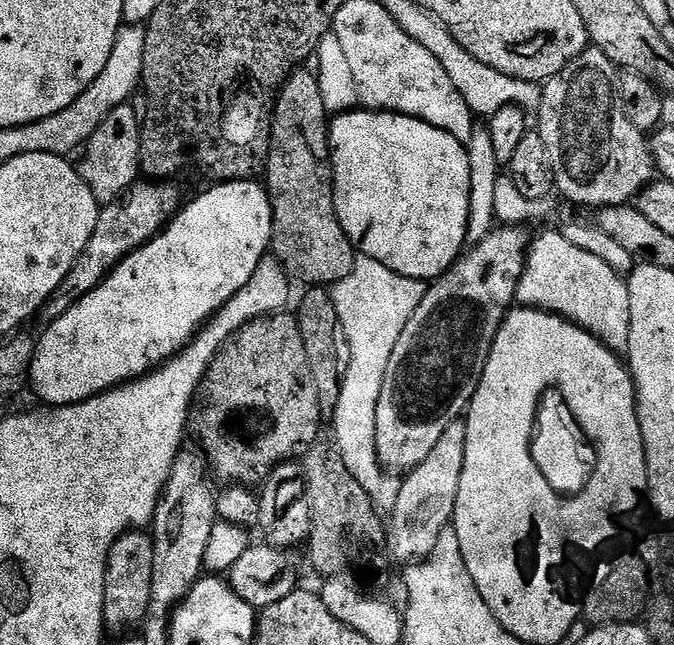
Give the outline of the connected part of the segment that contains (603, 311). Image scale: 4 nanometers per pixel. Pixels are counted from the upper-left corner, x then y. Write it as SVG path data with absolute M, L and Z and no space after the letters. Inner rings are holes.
M563 231L544 232L527 249L524 273L516 291L517 301L529 308L555 312L594 334L609 350L627 353L630 346L630 294L628 281L602 258L574 246Z

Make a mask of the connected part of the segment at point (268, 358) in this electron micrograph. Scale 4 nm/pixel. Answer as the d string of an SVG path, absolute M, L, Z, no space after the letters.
M291 313L260 316L236 332L212 360L202 388L206 402L198 424L200 448L211 473L224 484L254 486L256 482L263 483L279 463L301 457L319 441L318 432L324 417L302 334Z

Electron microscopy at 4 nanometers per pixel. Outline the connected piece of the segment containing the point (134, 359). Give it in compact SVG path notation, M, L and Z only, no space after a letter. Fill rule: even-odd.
M229 180L227 182L216 182L205 190L201 196L196 196L192 201L185 203L180 211L164 225L159 234L153 240L146 242L138 250L134 250L124 260L120 261L106 279L90 290L77 304L72 304L62 318L51 321L48 328L36 340L36 353L32 359L30 369L30 388L33 388L48 406L67 406L69 404L81 404L92 396L98 396L101 392L116 387L118 384L127 384L129 380L135 380L153 368L160 367L167 360L179 354L180 351L192 341L192 337L216 315L216 312L225 304L230 302L250 282L250 278L258 270L258 266L269 255L272 246L272 200L268 197L268 189L263 183L256 180Z

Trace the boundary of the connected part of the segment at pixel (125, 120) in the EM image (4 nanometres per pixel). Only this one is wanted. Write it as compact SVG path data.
M129 103L116 107L99 124L83 149L84 158L78 164L83 181L90 188L96 203L112 204L127 192L140 176L140 116Z

